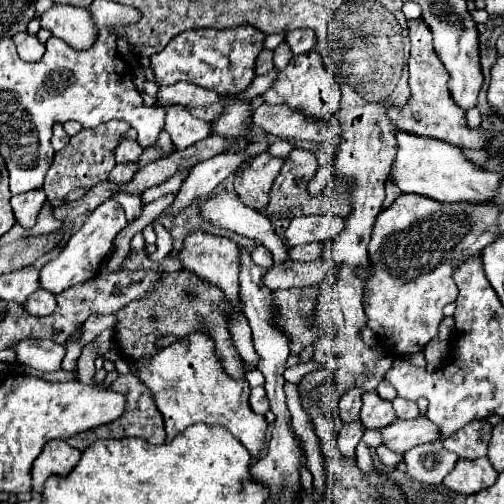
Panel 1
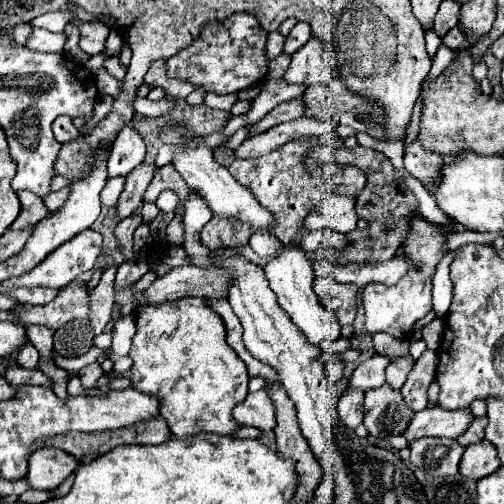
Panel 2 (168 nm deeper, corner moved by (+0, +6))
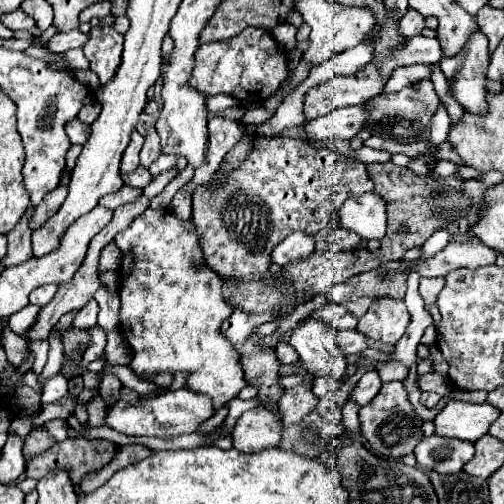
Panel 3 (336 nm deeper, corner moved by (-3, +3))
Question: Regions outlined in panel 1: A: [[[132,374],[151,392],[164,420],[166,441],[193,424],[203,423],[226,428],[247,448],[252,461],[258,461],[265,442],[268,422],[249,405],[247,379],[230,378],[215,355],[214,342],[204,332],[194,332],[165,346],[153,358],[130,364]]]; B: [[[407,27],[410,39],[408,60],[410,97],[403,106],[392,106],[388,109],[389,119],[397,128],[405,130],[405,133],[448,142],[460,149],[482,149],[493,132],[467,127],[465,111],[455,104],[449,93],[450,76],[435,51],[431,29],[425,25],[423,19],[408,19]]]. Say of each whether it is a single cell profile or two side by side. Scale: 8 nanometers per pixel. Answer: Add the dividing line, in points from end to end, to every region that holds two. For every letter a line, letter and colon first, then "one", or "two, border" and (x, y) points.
A: one
B: one

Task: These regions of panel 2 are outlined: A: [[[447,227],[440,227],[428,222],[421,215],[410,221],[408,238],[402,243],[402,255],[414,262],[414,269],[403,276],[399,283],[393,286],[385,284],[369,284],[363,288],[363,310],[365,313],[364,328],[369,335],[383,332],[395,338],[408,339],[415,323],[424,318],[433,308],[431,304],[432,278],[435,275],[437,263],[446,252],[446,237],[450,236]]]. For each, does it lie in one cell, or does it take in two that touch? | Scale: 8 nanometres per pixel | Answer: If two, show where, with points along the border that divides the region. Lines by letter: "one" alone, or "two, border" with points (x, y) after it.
A: one

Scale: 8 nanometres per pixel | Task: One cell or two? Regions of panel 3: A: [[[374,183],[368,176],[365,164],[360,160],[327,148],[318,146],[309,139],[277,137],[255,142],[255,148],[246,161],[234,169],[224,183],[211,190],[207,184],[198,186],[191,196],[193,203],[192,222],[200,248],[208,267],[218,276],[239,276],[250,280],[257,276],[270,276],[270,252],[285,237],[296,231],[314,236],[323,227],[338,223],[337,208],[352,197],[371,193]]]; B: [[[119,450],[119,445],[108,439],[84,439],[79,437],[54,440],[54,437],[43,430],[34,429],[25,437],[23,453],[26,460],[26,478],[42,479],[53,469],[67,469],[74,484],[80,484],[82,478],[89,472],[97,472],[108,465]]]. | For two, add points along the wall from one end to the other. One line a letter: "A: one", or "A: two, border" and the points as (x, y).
A: one
B: two, border (55, 440), (45, 450), (38, 451), (27, 460)

